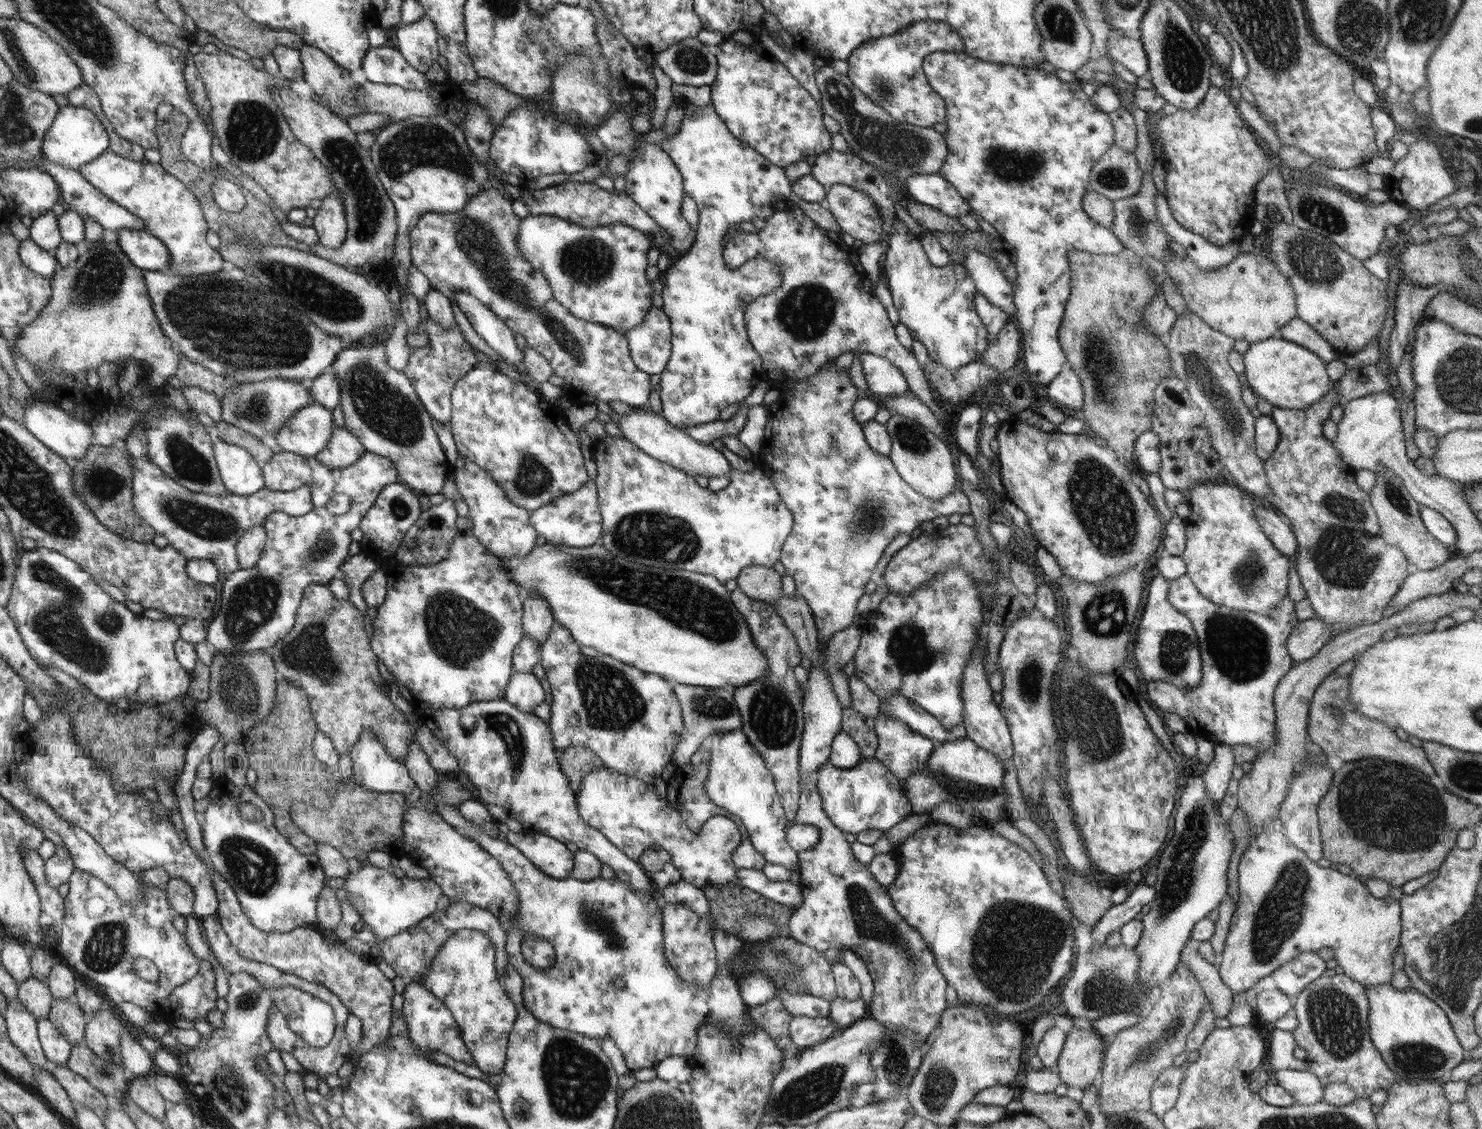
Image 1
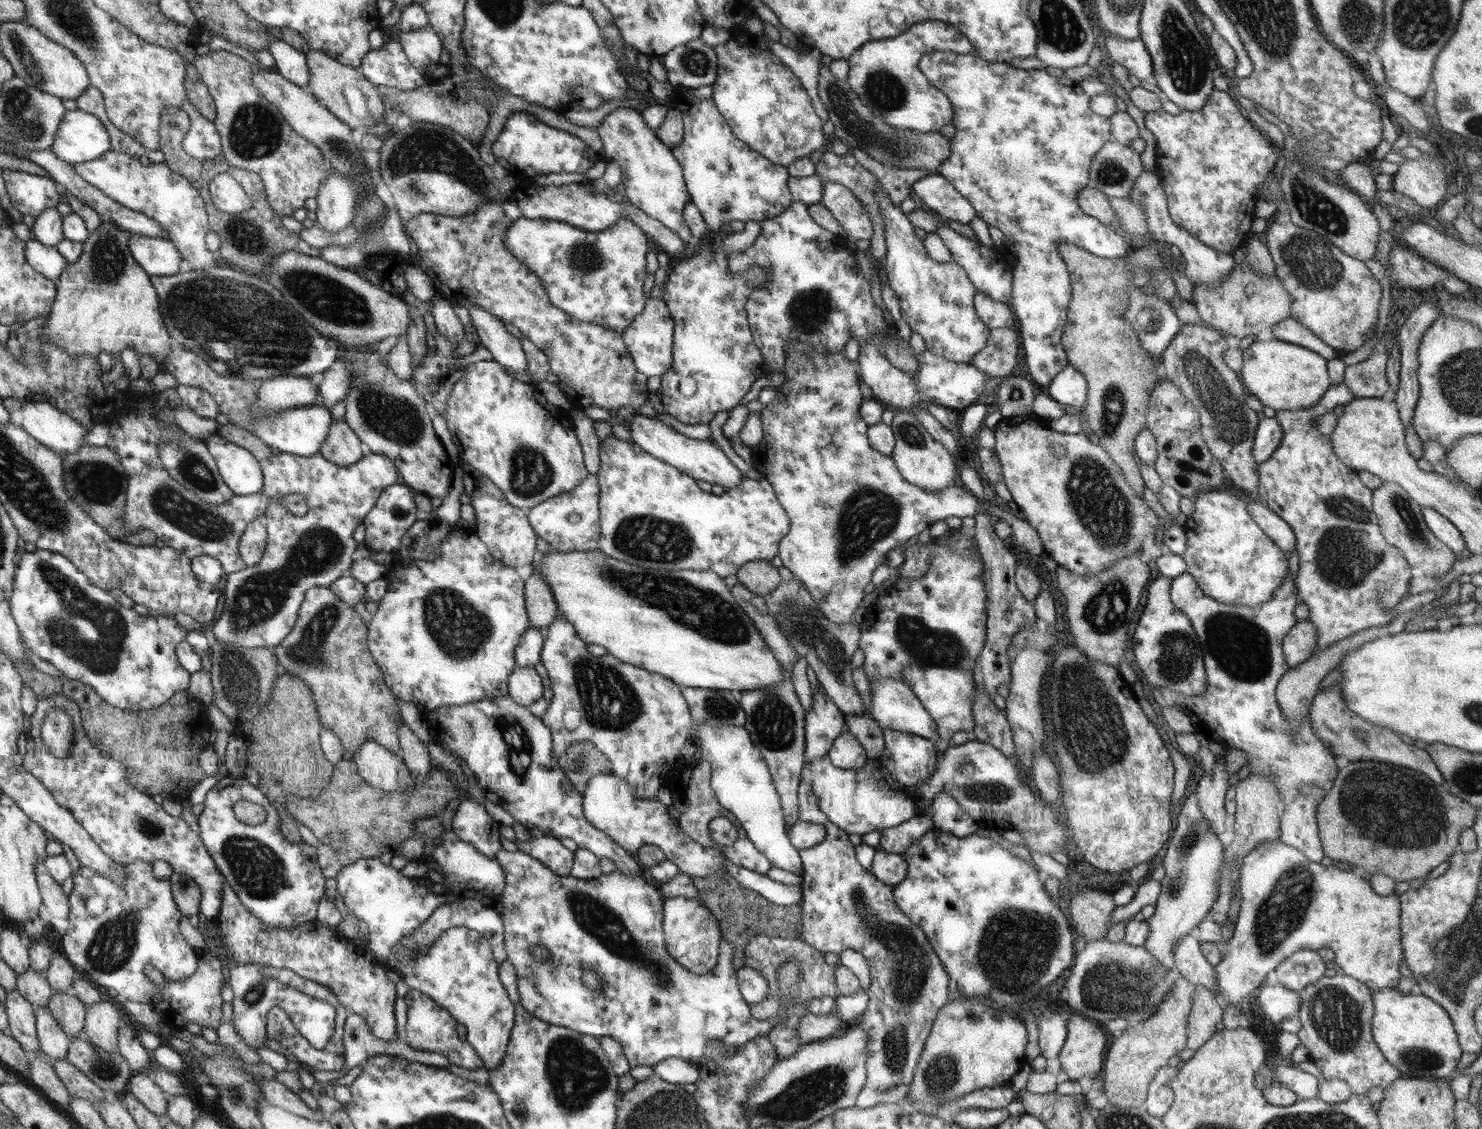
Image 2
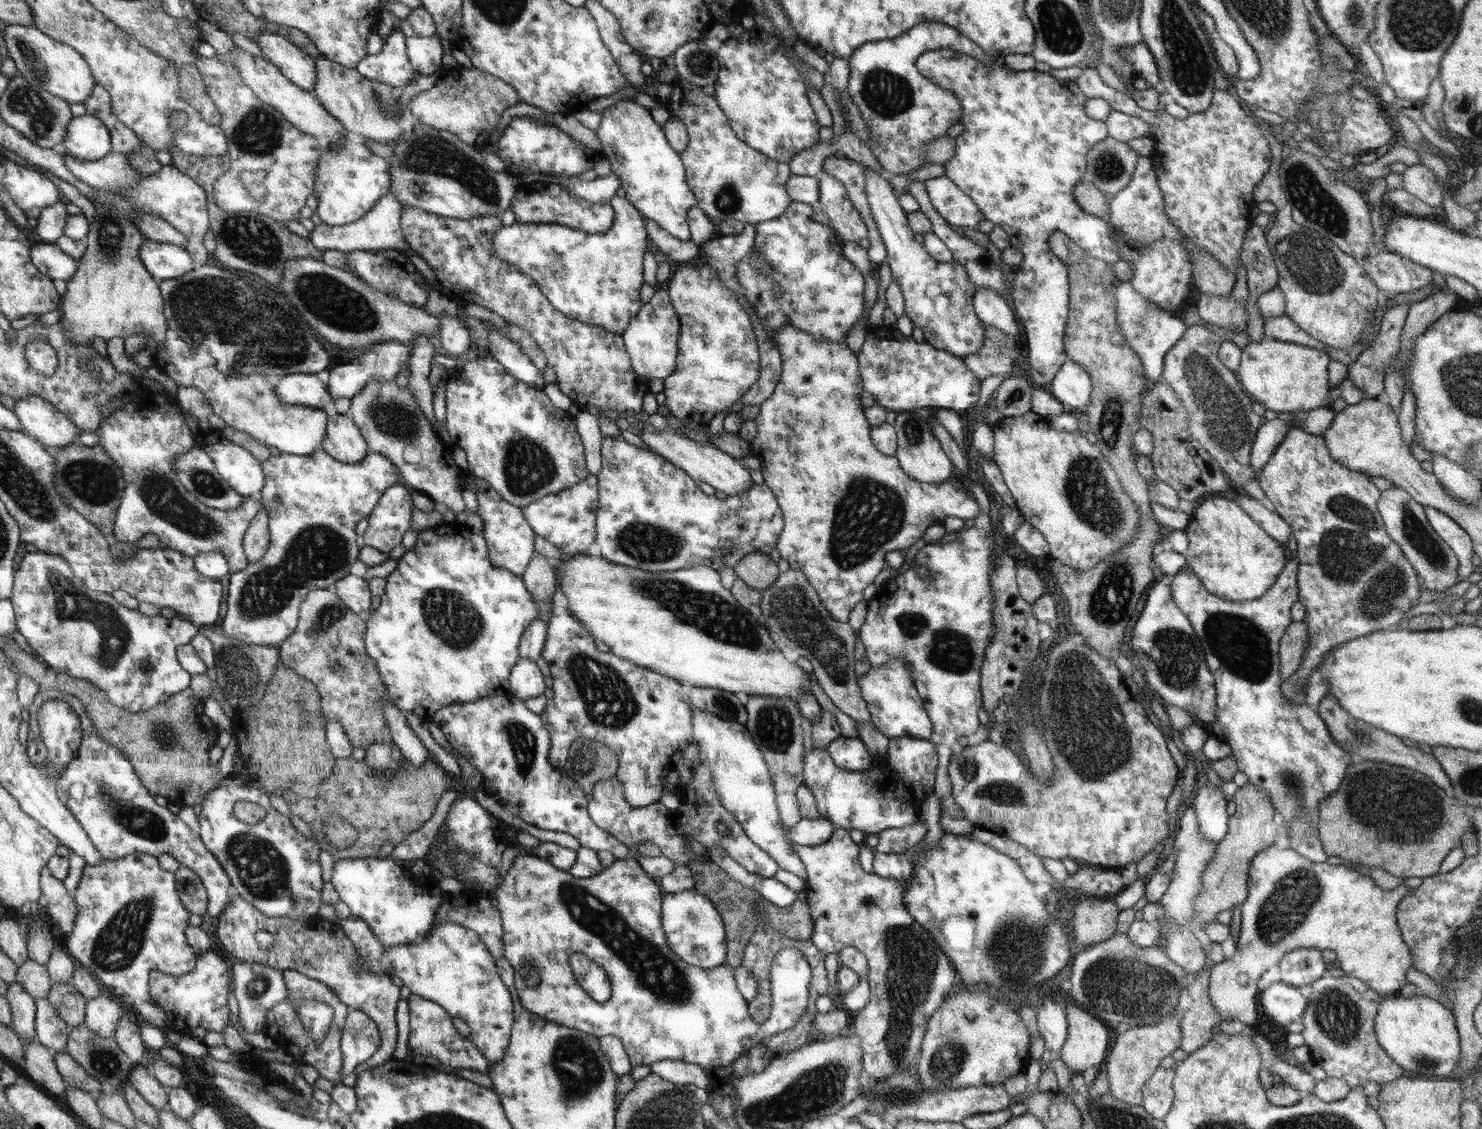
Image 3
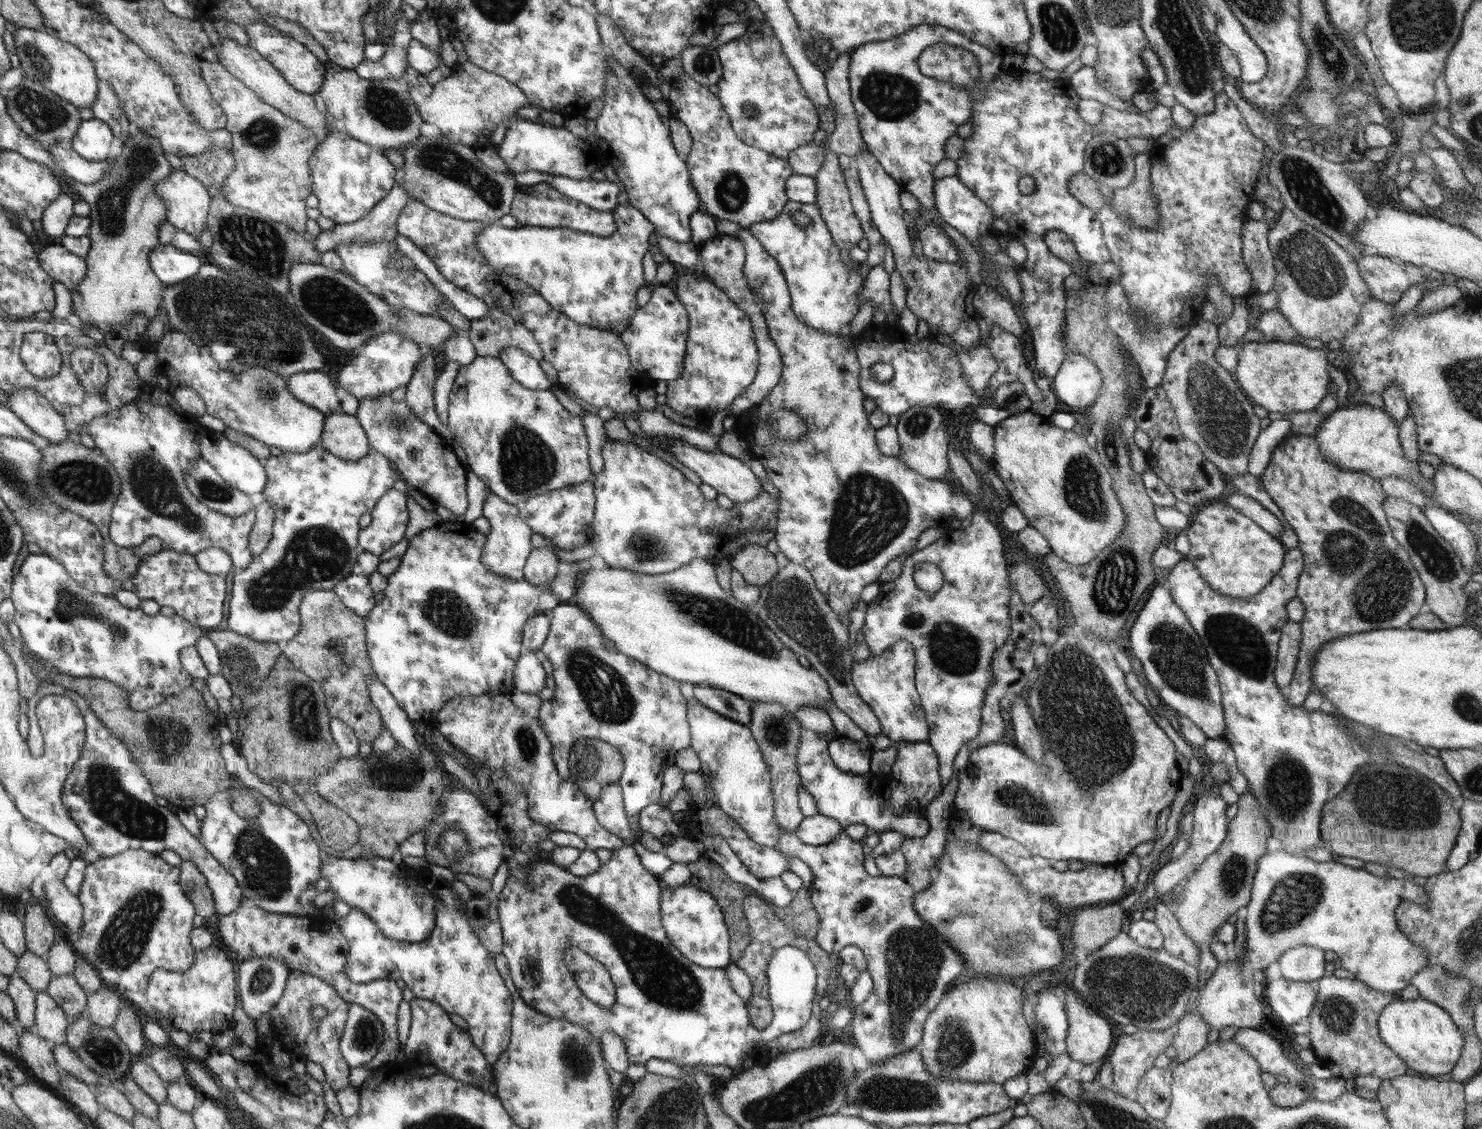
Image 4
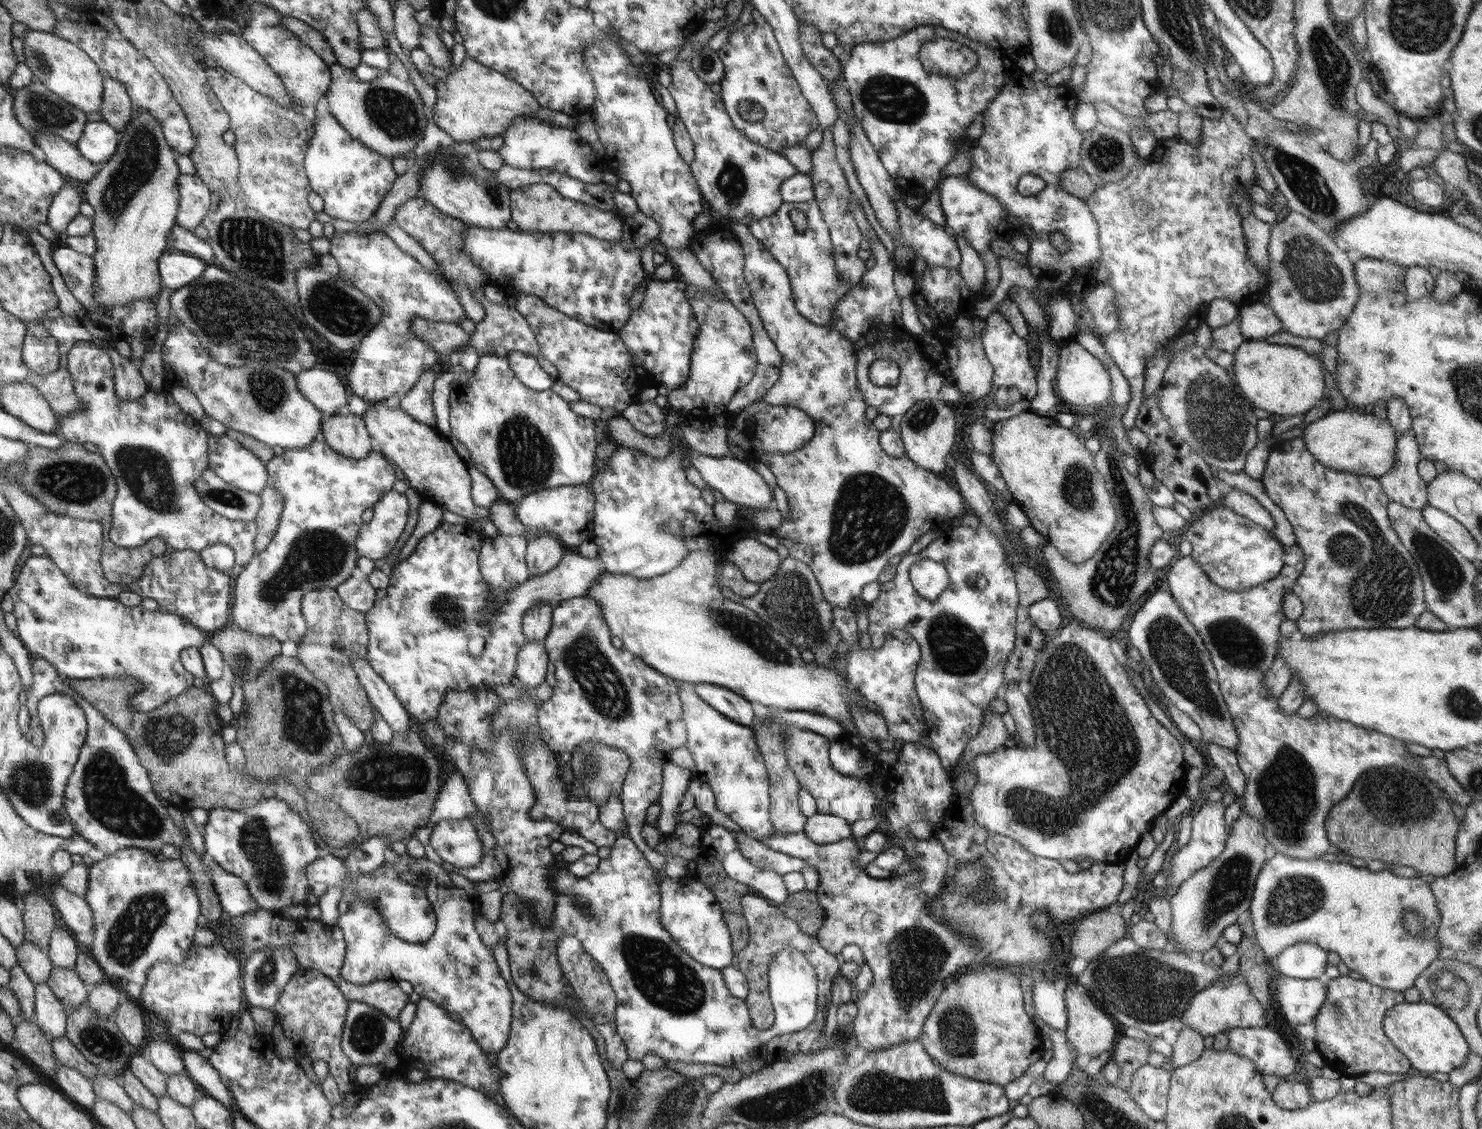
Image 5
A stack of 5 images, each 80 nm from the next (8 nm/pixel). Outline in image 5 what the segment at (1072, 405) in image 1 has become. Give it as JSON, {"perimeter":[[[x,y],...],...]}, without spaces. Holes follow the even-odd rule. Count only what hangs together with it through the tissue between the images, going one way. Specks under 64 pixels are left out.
{"perimeter":[[[1062,340],[1059,345],[1059,361],[1057,368],[1056,392],[1061,401],[1078,406],[1094,406],[1100,408],[1110,402],[1112,383],[1108,367],[1084,349],[1078,341]]]}

